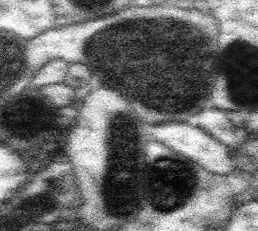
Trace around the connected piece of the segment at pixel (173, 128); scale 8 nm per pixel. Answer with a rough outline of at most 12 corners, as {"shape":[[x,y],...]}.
{"shape":[[186,120],[155,124],[155,141],[211,173],[237,169],[232,149]]}

